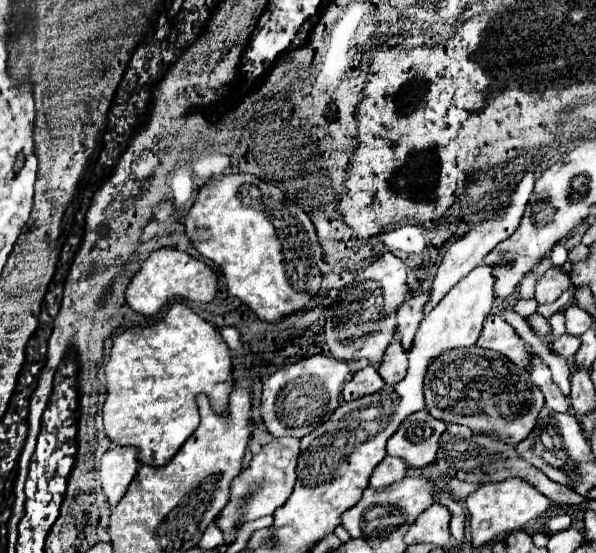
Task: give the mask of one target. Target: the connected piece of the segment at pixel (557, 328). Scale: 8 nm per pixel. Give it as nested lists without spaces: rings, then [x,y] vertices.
[[[562,313],[552,315],[552,317],[550,317],[550,327],[552,327],[552,331],[550,331],[550,335],[546,337],[546,341],[552,343],[554,339],[558,339],[560,335],[566,333],[566,329],[564,329],[564,315],[562,315]]]

